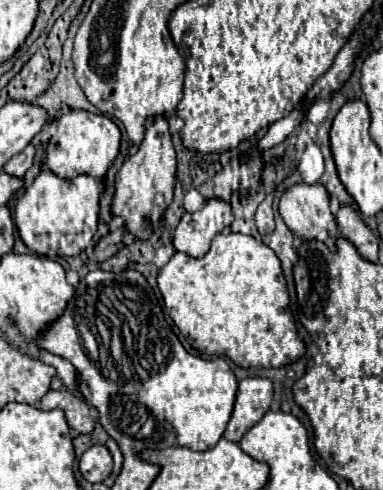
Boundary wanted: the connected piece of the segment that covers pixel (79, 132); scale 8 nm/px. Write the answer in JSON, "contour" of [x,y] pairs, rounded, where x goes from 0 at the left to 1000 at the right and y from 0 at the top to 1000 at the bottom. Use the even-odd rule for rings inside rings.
{"contour":[[[185,224],[149,245],[149,269],[123,294],[123,339],[154,363],[185,367],[206,355],[232,355],[243,363],[269,363],[311,314],[316,265],[274,233],[243,233],[227,224]]]}

